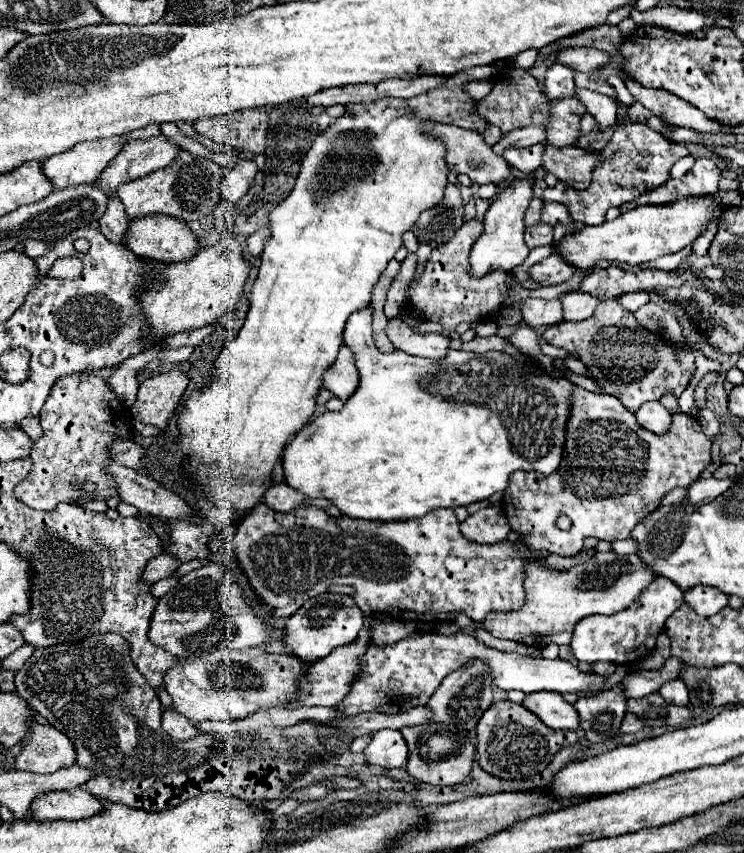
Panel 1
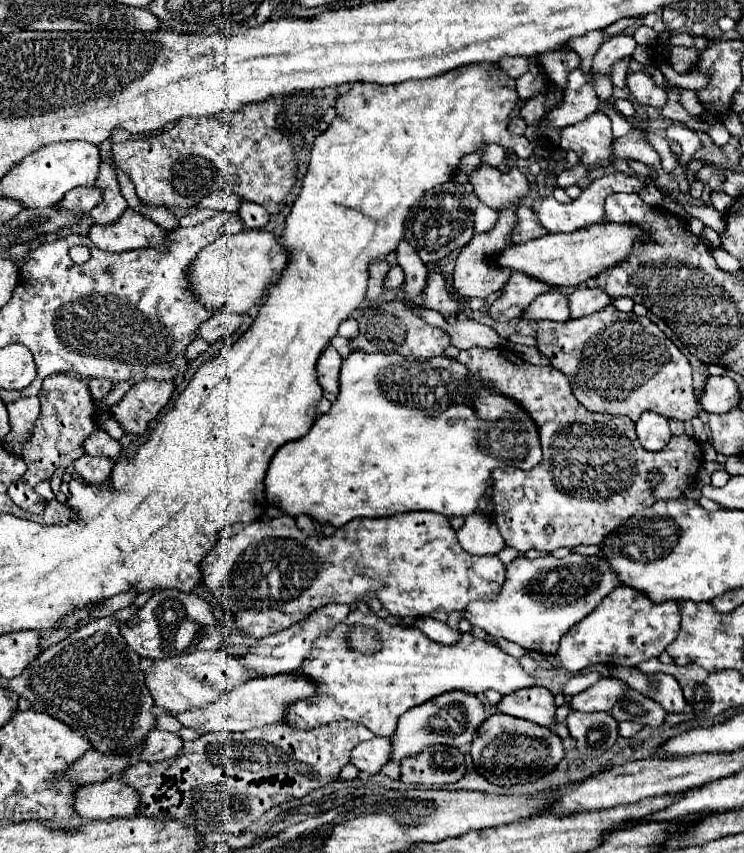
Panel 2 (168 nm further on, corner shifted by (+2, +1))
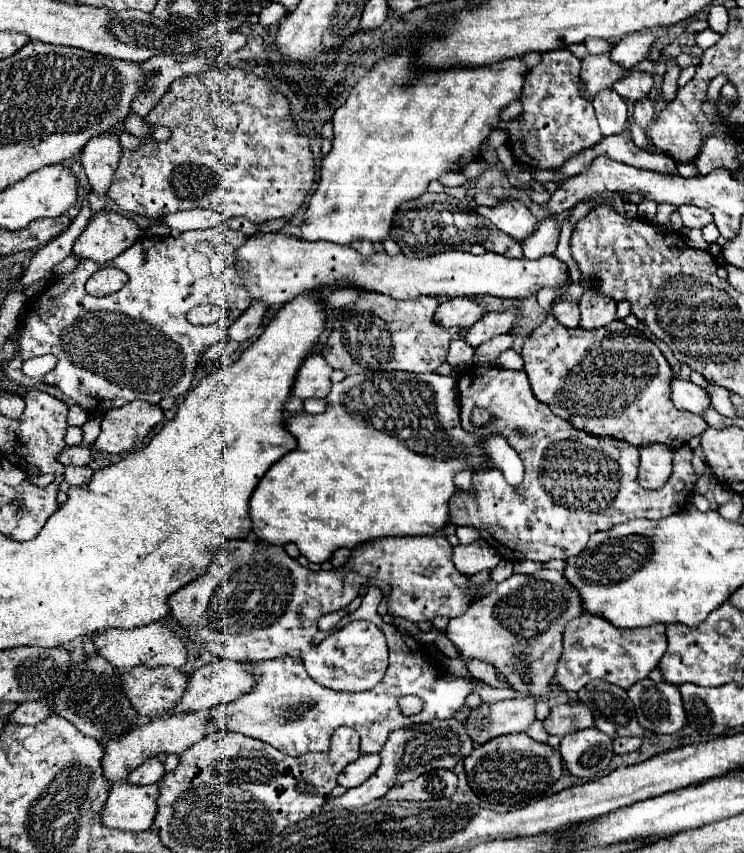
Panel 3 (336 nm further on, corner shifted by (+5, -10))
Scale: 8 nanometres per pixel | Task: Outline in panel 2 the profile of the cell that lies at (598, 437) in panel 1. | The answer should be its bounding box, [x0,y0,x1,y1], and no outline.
[458,347,702,553]

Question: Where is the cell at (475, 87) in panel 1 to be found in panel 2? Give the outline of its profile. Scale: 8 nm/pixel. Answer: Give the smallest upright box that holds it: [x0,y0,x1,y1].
[500,57,530,79]

